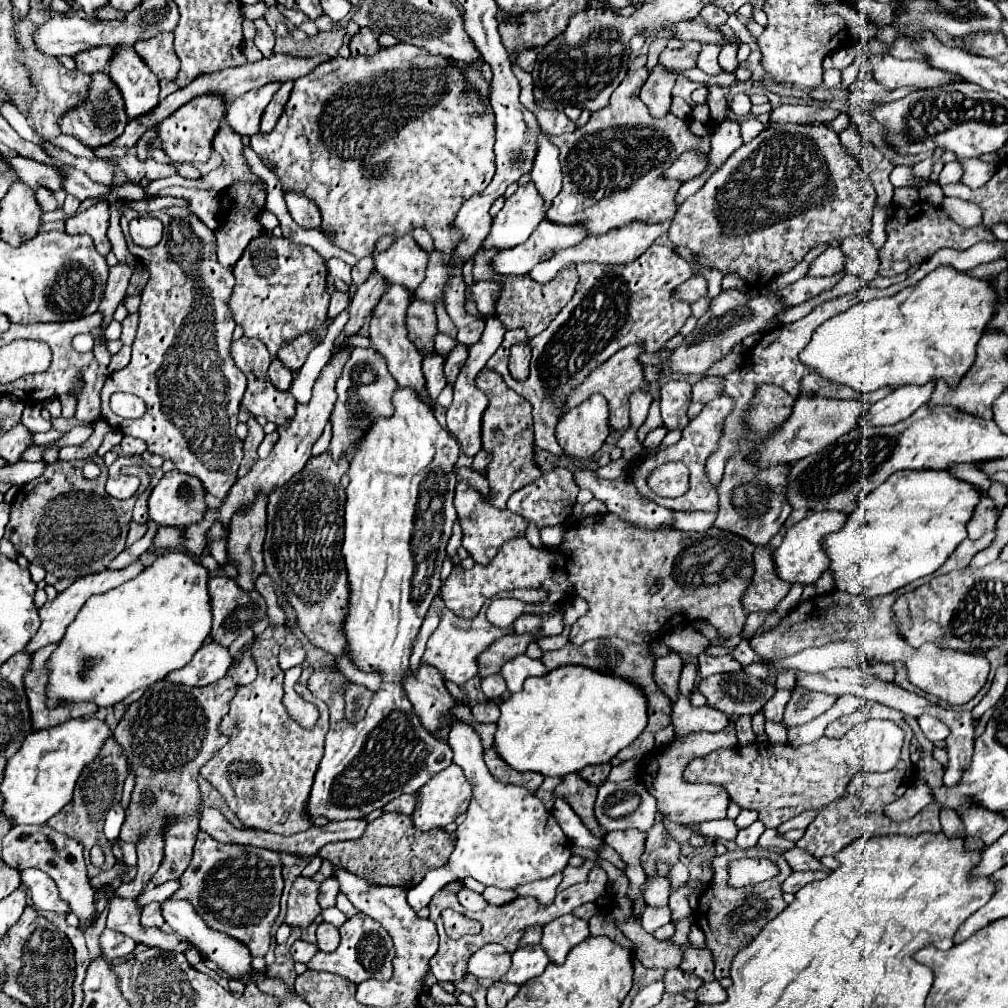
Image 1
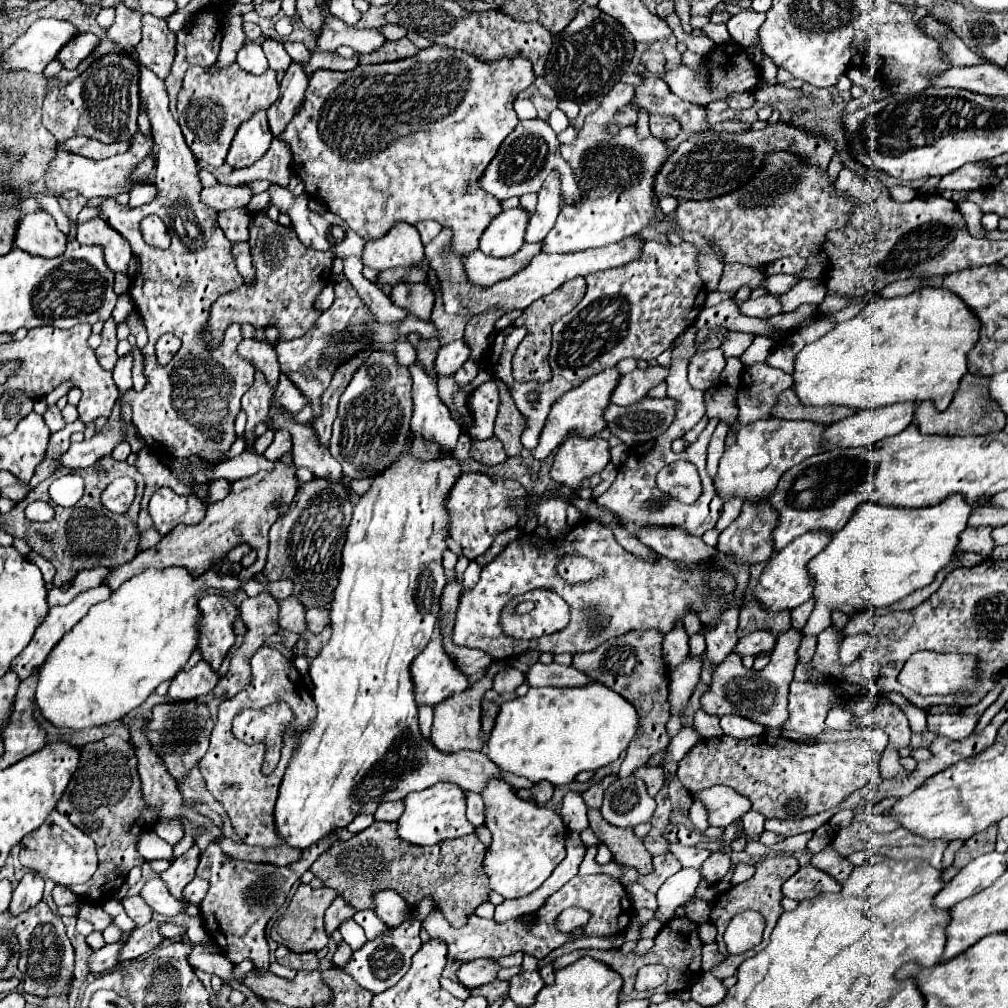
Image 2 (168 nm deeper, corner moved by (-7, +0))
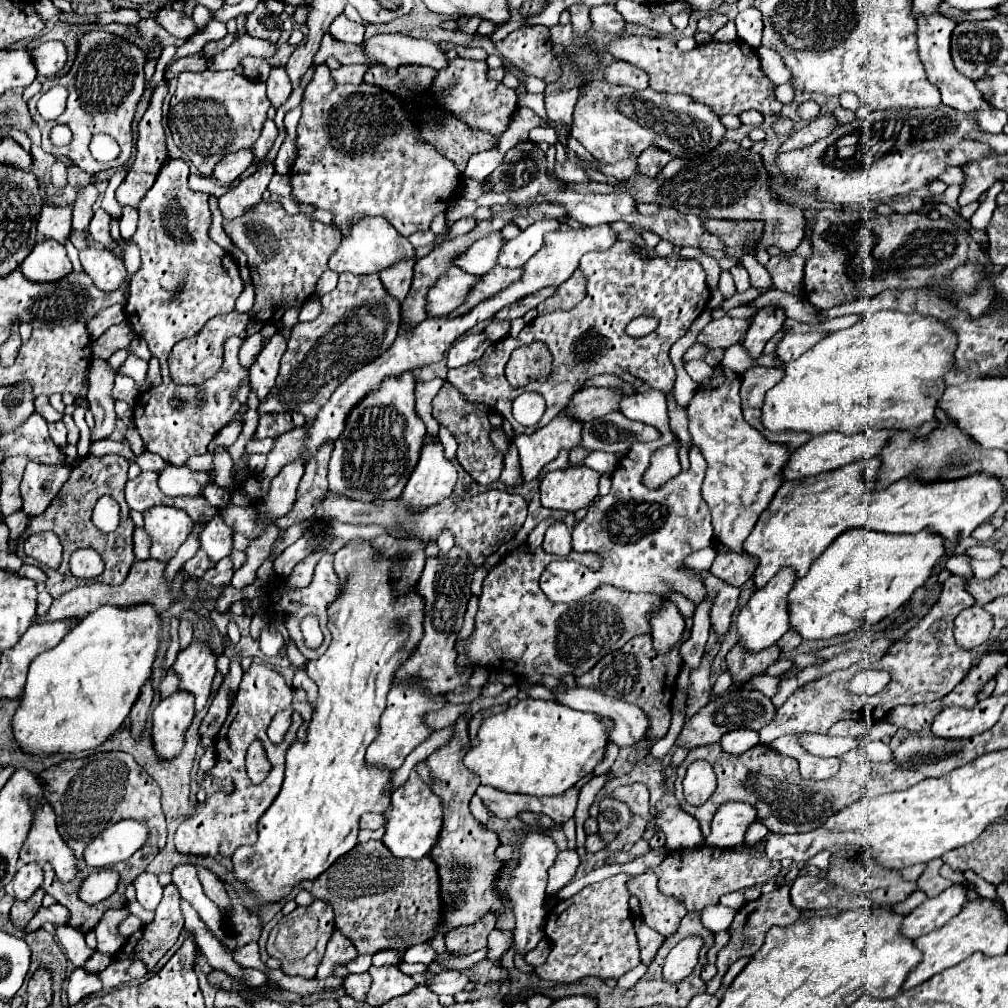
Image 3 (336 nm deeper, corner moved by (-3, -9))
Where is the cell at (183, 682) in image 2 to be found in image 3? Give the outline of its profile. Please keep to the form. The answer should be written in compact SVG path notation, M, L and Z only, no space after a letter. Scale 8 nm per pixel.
M175 691L153 711L153 741L159 757L175 757L183 747L183 733L195 715L195 699L189 691Z

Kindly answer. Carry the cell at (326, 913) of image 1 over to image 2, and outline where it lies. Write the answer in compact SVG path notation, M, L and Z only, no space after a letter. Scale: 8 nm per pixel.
M347 920L345 926L341 926L339 930L343 934L343 940L351 946L351 950L359 950L359 948L365 946L365 942L367 942L365 932L363 932L363 928L355 920Z

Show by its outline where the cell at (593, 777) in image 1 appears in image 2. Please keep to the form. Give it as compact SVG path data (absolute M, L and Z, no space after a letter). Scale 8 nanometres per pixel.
M605 776L603 782L591 786L591 788L583 794L583 800L585 800L587 808L599 808L599 806L601 806L601 802L603 802L603 792L607 790L607 786L609 786L615 778L617 778L617 776Z

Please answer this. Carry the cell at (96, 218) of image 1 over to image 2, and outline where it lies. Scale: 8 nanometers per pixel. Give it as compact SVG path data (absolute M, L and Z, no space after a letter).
M101 218L87 220L77 226L77 236L81 244L93 244L101 246L105 252L105 264L113 272L127 274L129 260L131 260L131 246L125 242L121 234L117 234L113 228L109 228Z

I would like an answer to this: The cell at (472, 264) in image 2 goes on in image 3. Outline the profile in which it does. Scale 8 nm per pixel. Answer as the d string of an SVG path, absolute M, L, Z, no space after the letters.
M457 265L449 267L449 271L441 279L437 279L437 283L427 295L427 315L447 317L455 307L459 307L467 299L479 279L479 275L471 275Z

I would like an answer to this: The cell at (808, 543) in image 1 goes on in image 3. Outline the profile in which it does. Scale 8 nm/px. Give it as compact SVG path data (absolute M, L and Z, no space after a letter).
M783 567L765 587L757 589L747 605L739 611L737 615L737 631L739 631L739 641L749 649L749 651L761 651L775 641L783 637L783 633L789 629L789 601L787 593L797 581L797 573L791 567Z

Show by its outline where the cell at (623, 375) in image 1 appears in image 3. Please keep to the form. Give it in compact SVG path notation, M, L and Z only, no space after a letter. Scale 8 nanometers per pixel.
M559 413L549 425L537 429L533 435L517 435L515 447L519 449L521 471L525 483L535 479L541 469L553 461L561 449L575 449L581 445L583 423Z

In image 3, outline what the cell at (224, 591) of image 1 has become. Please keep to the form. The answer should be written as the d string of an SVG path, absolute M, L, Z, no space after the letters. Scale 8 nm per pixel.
M195 641L181 651L173 663L173 671L181 677L179 689L195 695L195 709L201 711L211 695L211 681L215 677L217 655L207 641Z

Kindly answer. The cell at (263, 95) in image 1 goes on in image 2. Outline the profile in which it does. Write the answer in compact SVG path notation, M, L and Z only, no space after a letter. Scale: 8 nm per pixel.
M255 112L253 118L243 122L241 128L237 130L225 162L231 168L251 166L269 150L271 140L273 140L273 134L267 126L265 112Z

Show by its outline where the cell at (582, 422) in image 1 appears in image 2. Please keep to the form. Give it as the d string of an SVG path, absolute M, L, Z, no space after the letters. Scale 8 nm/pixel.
M597 436L569 438L557 450L549 476L573 492L583 488L583 480L599 474L609 464L609 444Z

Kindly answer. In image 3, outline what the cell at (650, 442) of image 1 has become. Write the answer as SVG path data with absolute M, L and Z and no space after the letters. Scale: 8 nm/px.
M673 443L655 451L655 455L651 457L651 465L645 471L643 481L650 489L658 489L665 484L667 479L675 477L679 471L681 471L681 465L677 459L677 443Z

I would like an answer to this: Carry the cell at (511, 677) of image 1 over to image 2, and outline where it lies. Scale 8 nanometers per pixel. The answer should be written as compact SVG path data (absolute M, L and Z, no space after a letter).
M555 662L551 664L533 664L531 670L525 674L525 680L529 682L529 686L555 686L555 688L573 688L573 686L587 686L589 682L595 682L593 678L589 678L587 674L579 672L573 666L559 666Z

